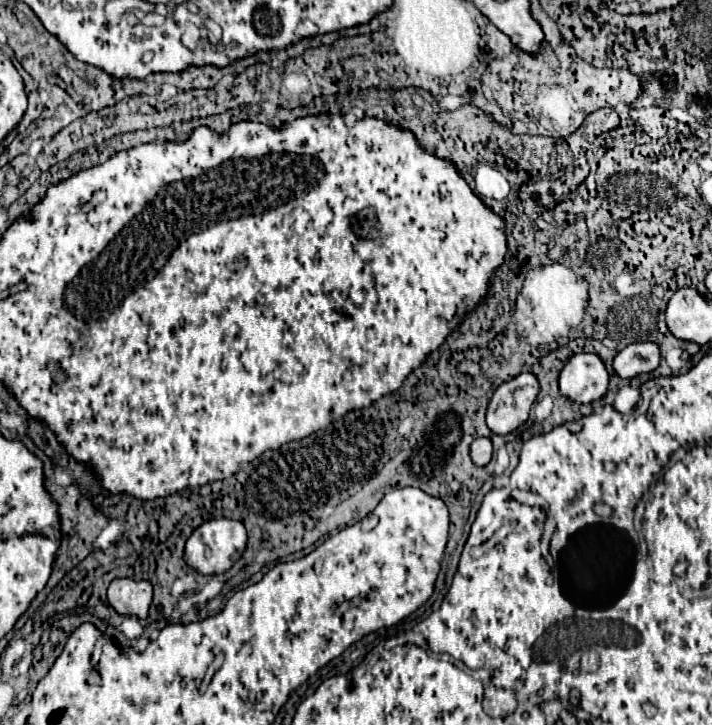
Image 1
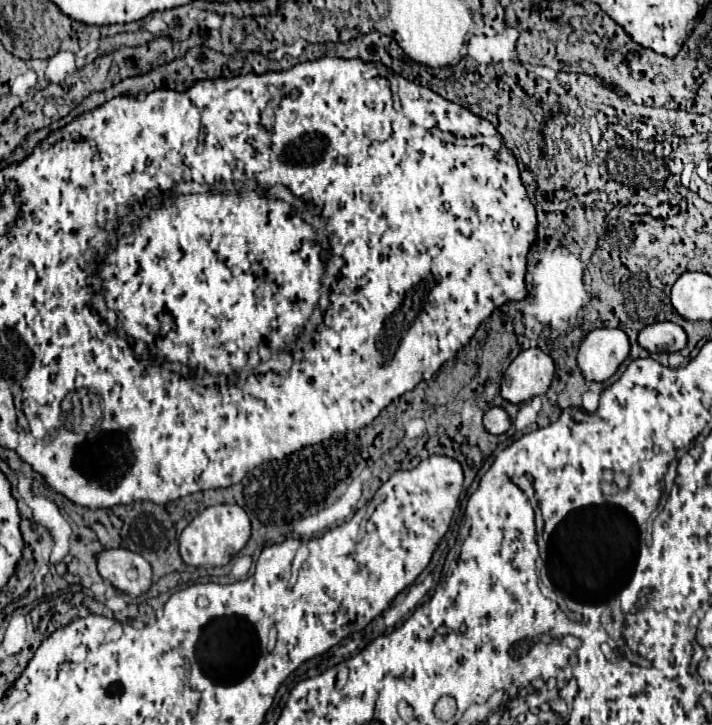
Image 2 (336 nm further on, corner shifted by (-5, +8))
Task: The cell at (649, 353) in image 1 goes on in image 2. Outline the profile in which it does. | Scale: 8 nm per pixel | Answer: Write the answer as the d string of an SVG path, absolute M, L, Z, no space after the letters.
M656 322L638 334L638 344L650 354L672 354L686 346L686 332L674 322Z

